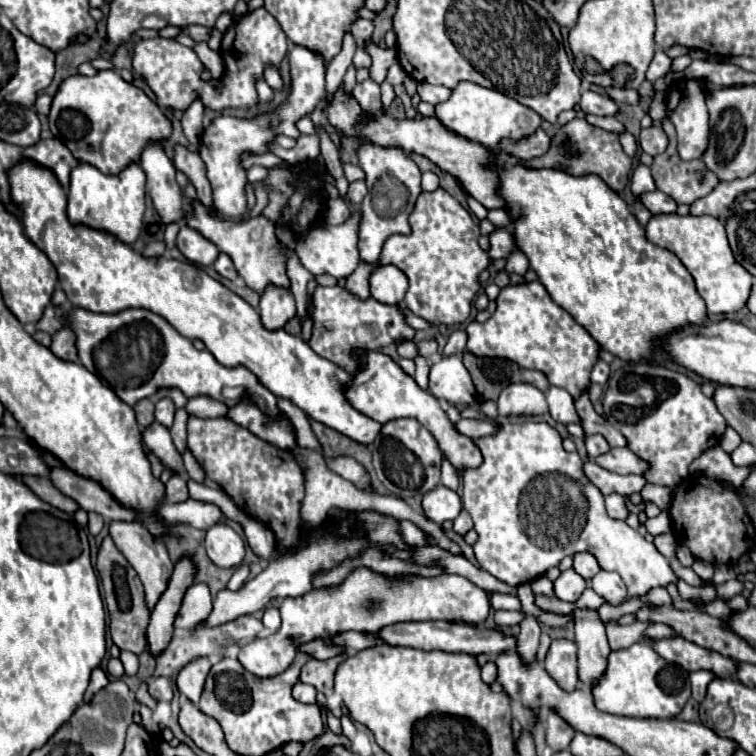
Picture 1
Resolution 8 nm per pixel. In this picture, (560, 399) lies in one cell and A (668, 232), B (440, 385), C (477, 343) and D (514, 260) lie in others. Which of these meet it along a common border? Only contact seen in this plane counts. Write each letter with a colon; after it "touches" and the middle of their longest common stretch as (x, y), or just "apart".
A: apart
B: apart
C: touches (563, 388)
D: apart

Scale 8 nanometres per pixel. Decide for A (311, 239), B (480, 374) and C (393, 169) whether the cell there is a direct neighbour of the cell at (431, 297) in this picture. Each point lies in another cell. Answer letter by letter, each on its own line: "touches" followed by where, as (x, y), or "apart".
A: touches (353, 270)
B: apart
C: touches (396, 234)

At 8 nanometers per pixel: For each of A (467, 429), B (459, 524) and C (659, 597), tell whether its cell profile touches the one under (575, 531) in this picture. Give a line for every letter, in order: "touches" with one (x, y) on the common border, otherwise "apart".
A: touches (486, 434)
B: touches (470, 516)
C: touches (650, 589)

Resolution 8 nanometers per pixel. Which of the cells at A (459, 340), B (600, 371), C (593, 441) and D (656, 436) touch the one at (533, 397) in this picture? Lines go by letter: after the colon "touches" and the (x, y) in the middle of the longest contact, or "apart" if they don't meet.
A: apart
B: apart
C: apart
D: apart

